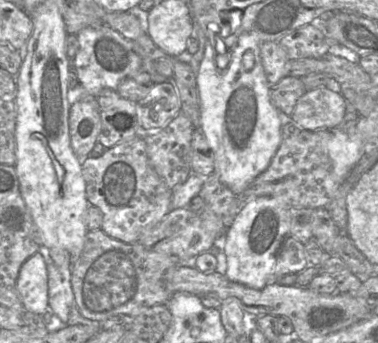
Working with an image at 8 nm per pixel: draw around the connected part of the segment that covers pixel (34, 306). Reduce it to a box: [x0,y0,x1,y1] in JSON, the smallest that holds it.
[16,252,49,315]

